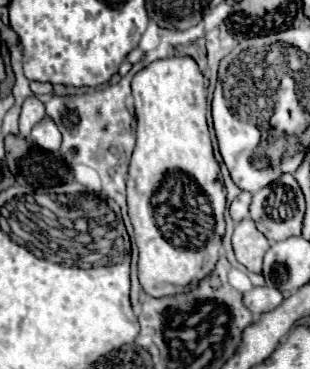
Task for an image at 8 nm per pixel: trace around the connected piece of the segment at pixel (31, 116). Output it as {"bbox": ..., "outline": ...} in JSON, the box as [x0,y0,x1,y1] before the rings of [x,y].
{"bbox":[20,96,46,138],"outline":[[[34,96],[28,98],[22,106],[22,114],[20,114],[20,136],[28,138],[30,130],[42,122],[46,118],[46,110],[44,110],[44,104],[40,100],[36,100]]]}

